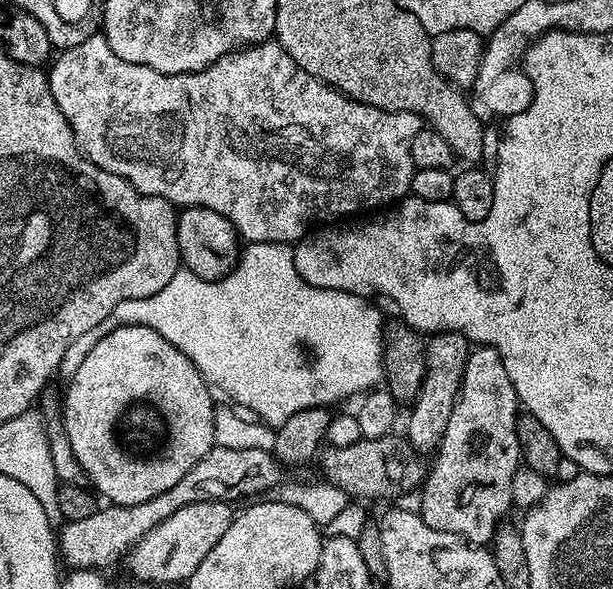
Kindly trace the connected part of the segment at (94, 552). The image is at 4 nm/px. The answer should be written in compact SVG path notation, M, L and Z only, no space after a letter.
M214 446L210 452L203 454L199 462L195 462L195 466L191 466L191 470L187 470L187 474L183 474L183 478L179 478L179 482L175 482L175 486L171 486L171 490L147 502L110 503L105 506L109 508L102 507L89 518L66 523L65 529L62 532L60 529L59 532L64 563L66 560L70 569L106 570L120 556L122 559L144 536L151 534L151 530L155 530L159 522L167 522L167 518L171 518L175 510L183 510L183 506L208 500L234 502L233 500L241 500L244 496L260 497L282 482L281 472L283 473L283 466L270 450L231 450Z

